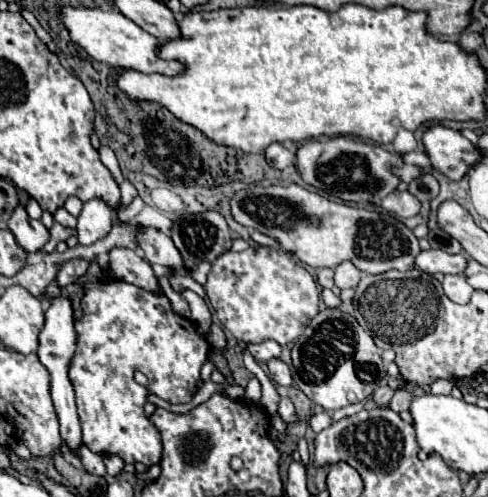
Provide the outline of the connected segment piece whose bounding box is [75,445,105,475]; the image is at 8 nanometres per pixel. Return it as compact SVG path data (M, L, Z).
M81 445L81 451L77 451L75 457L77 457L77 461L79 461L89 473L93 473L93 475L105 475L105 465L103 465L101 455L89 451L89 447Z

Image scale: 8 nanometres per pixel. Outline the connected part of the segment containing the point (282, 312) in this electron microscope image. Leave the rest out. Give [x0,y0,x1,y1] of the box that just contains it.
[207,245,321,345]

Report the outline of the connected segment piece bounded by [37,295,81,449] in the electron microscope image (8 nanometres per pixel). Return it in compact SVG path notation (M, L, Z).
M57 295L51 299L49 309L45 313L45 327L39 333L39 359L45 365L45 369L49 371L51 377L51 397L53 397L53 405L57 409L59 415L59 423L61 423L61 437L63 441L71 447L77 449L81 445L81 425L79 425L79 417L77 417L77 407L75 407L75 391L73 391L73 383L69 379L69 363L73 361L77 349L77 333L75 333L75 319L73 319L73 303L69 295Z

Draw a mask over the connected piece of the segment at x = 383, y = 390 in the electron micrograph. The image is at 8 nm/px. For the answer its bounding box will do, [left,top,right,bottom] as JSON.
[373,385,397,405]

